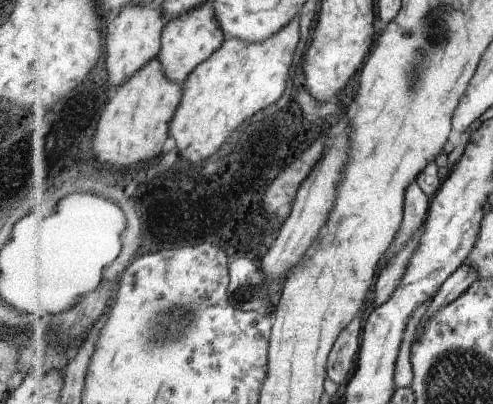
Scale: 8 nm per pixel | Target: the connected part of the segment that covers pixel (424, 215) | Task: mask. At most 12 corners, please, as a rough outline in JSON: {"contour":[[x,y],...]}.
{"contour":[[415,181],[385,265],[426,224],[432,199]]}

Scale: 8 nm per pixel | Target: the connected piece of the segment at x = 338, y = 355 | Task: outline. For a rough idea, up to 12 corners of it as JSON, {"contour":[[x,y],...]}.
{"contour":[[357,317],[337,339],[328,376],[343,384],[360,351],[365,320]]}

